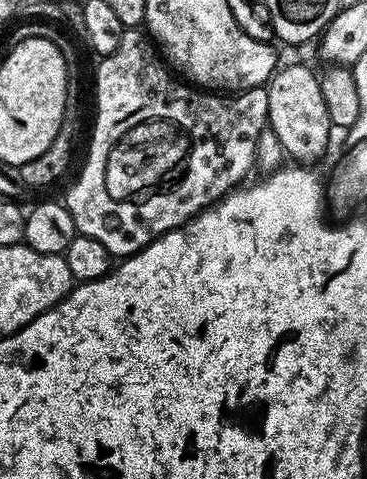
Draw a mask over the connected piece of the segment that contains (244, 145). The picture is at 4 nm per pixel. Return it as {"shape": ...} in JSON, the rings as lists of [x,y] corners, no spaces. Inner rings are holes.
{"shape":[[[124,28],[117,50],[98,61],[95,68],[95,129],[91,132],[87,161],[65,197],[76,233],[97,238],[97,242],[115,258],[139,252],[157,237],[194,220],[203,209],[210,208],[240,187],[251,167],[256,167],[255,143],[261,130],[268,127],[266,87],[248,88],[234,94],[196,90],[190,83],[172,75],[161,60],[159,65],[158,59],[156,45],[139,28]]]}

